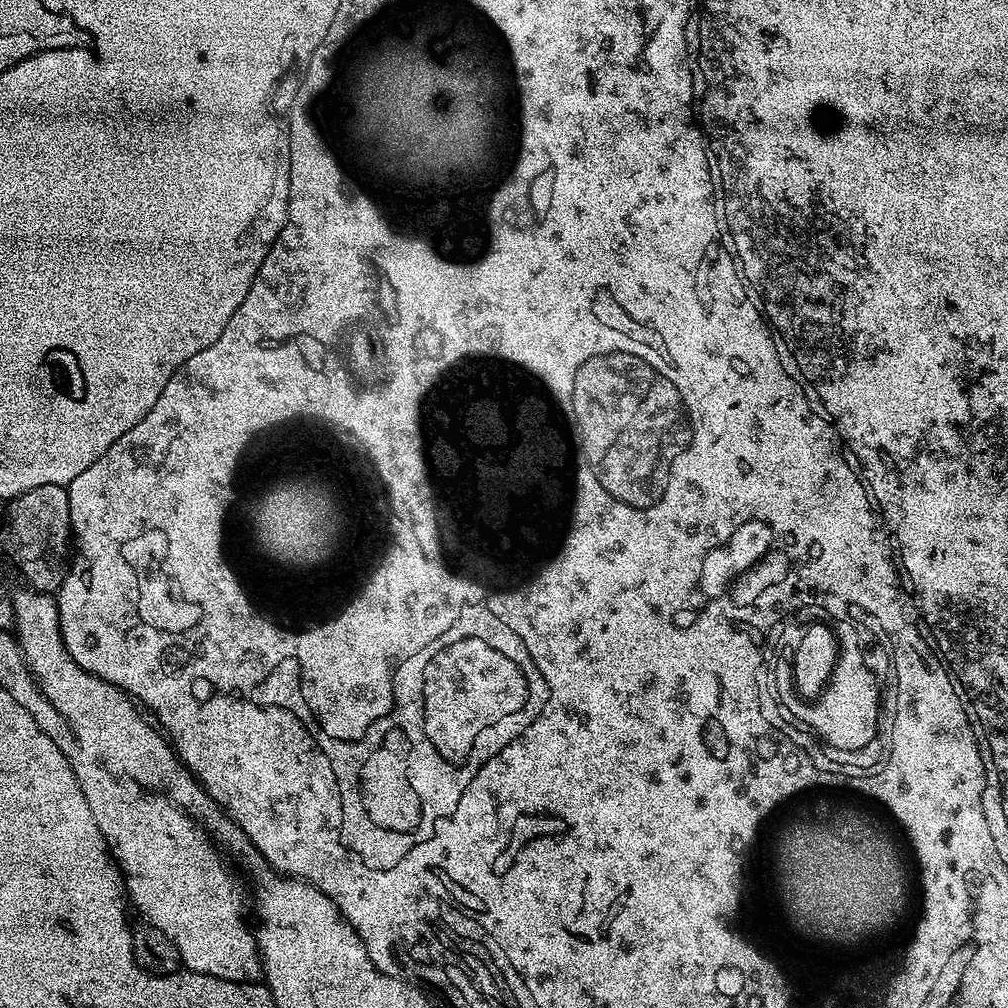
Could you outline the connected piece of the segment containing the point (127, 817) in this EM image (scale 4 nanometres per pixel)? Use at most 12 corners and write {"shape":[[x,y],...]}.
{"shape":[[75,765],[131,907],[187,971],[259,981],[244,888],[167,796]]}

